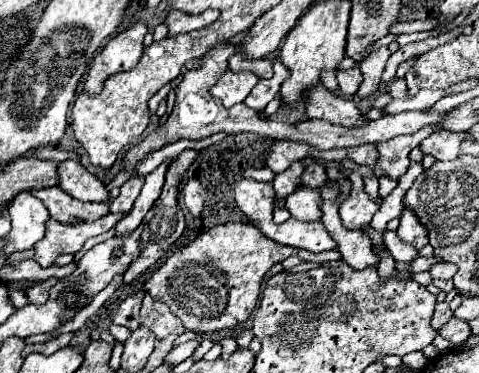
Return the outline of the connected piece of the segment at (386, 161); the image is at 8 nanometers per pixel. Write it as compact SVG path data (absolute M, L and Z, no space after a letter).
M424 127L418 133L412 135L398 135L390 141L376 143L378 151L378 167L388 179L398 181L408 171L408 153L420 145L422 139L426 139L430 133L434 133L434 127Z

